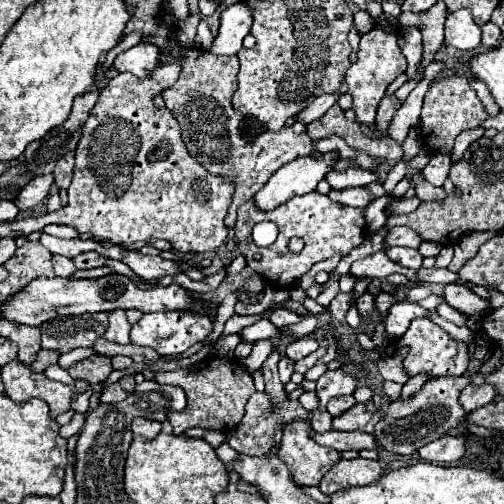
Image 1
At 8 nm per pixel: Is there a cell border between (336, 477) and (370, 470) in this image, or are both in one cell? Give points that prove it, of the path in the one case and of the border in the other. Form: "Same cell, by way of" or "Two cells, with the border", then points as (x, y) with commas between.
Same cell, by way of (353, 469)

